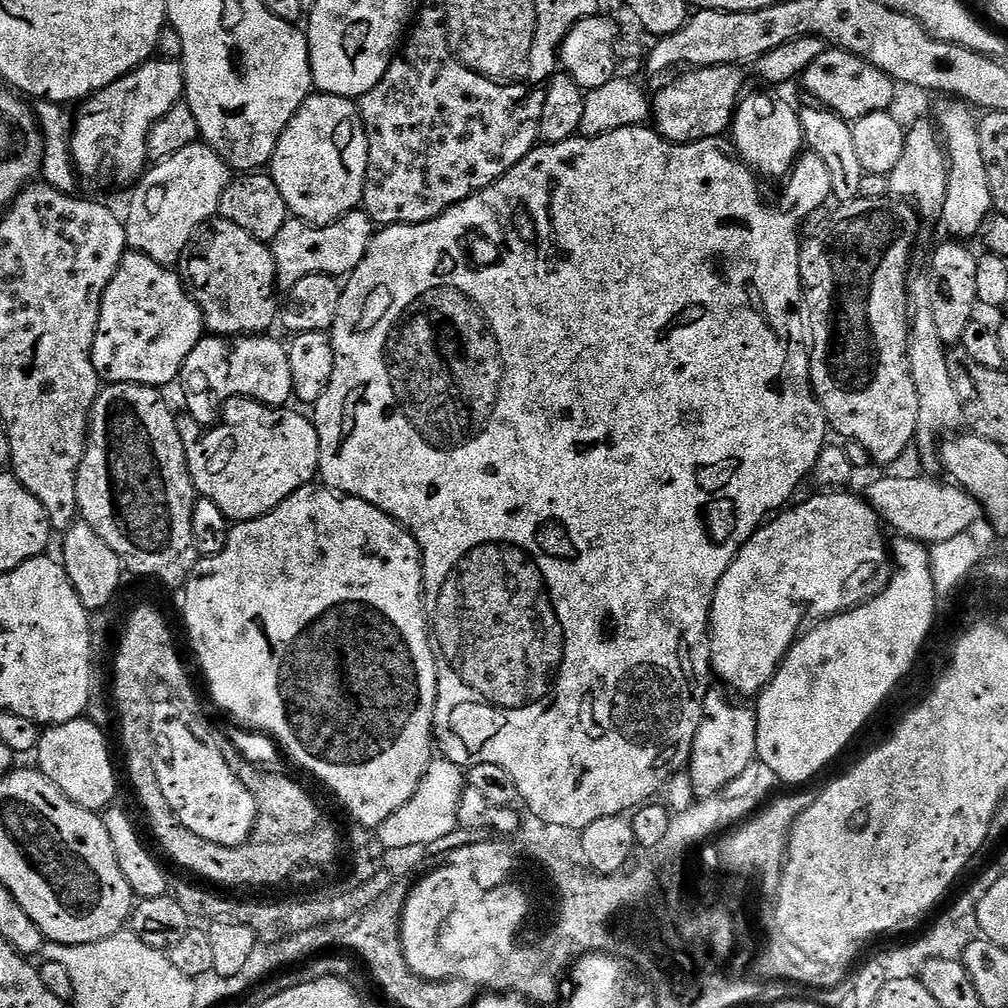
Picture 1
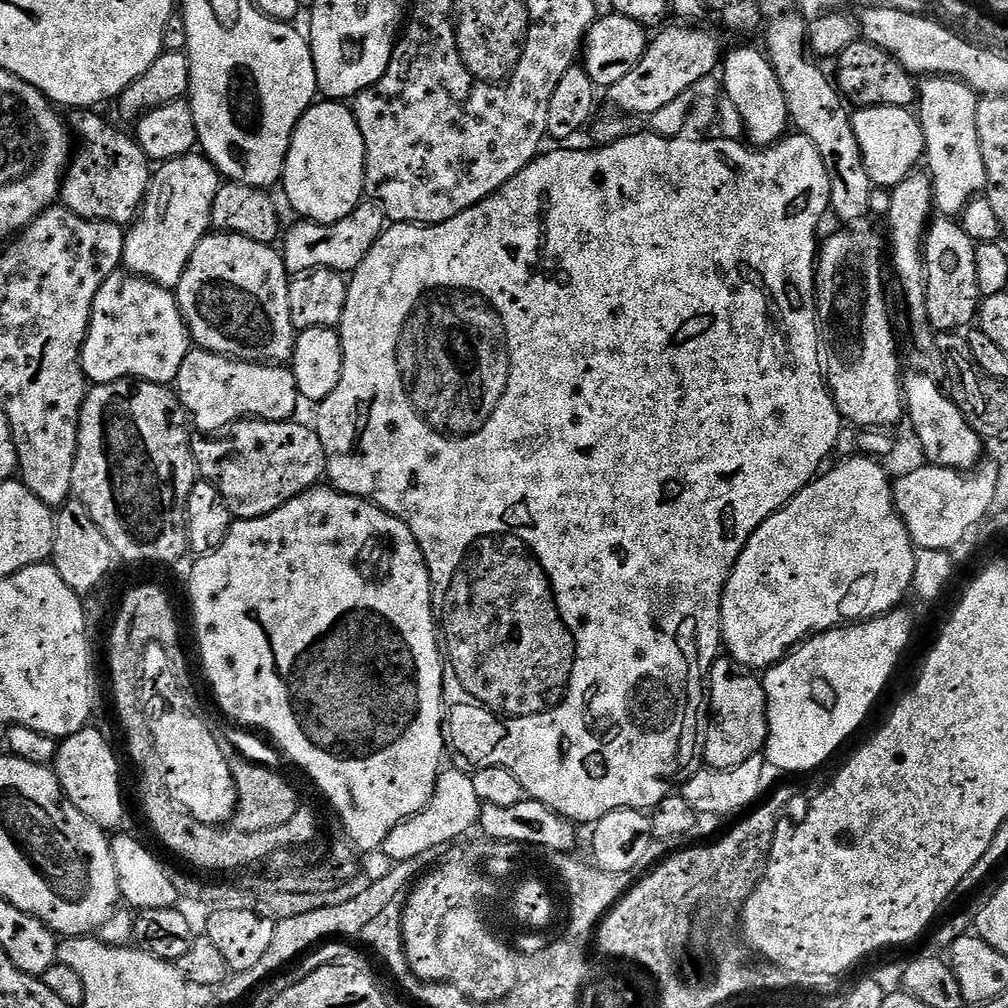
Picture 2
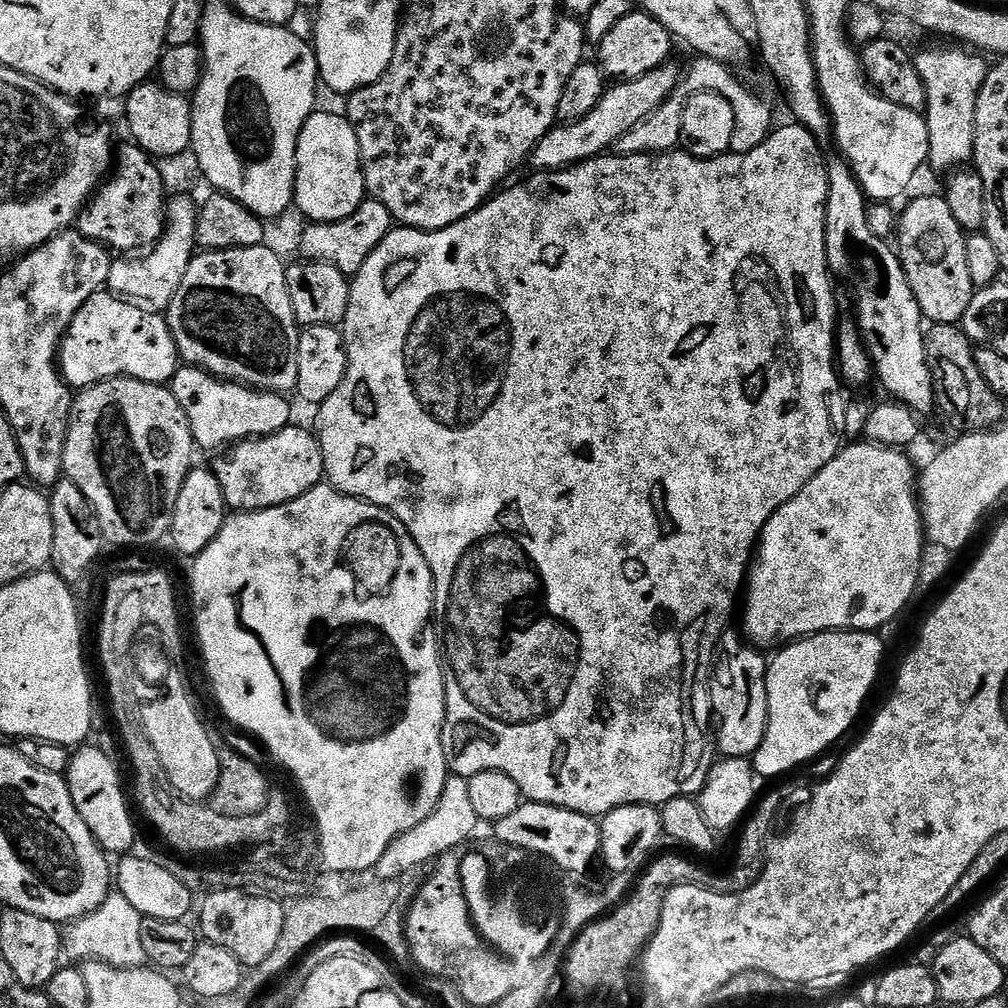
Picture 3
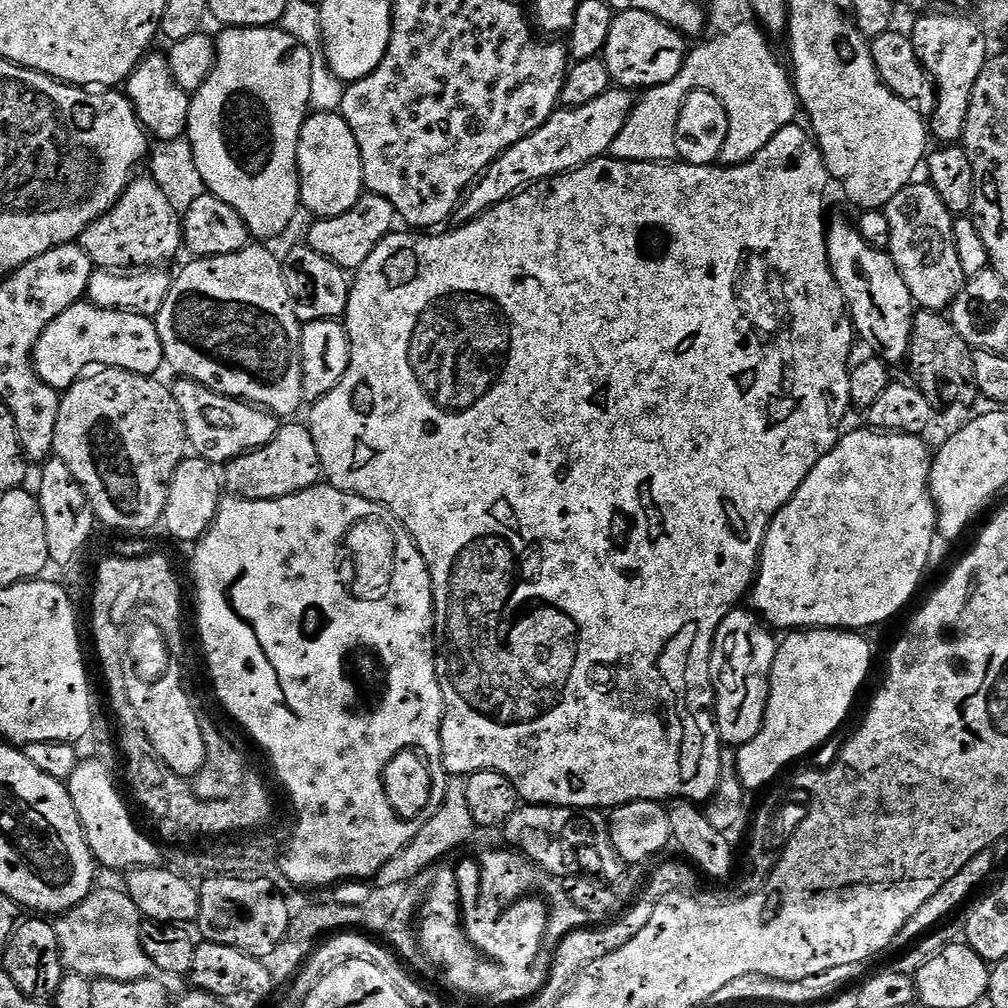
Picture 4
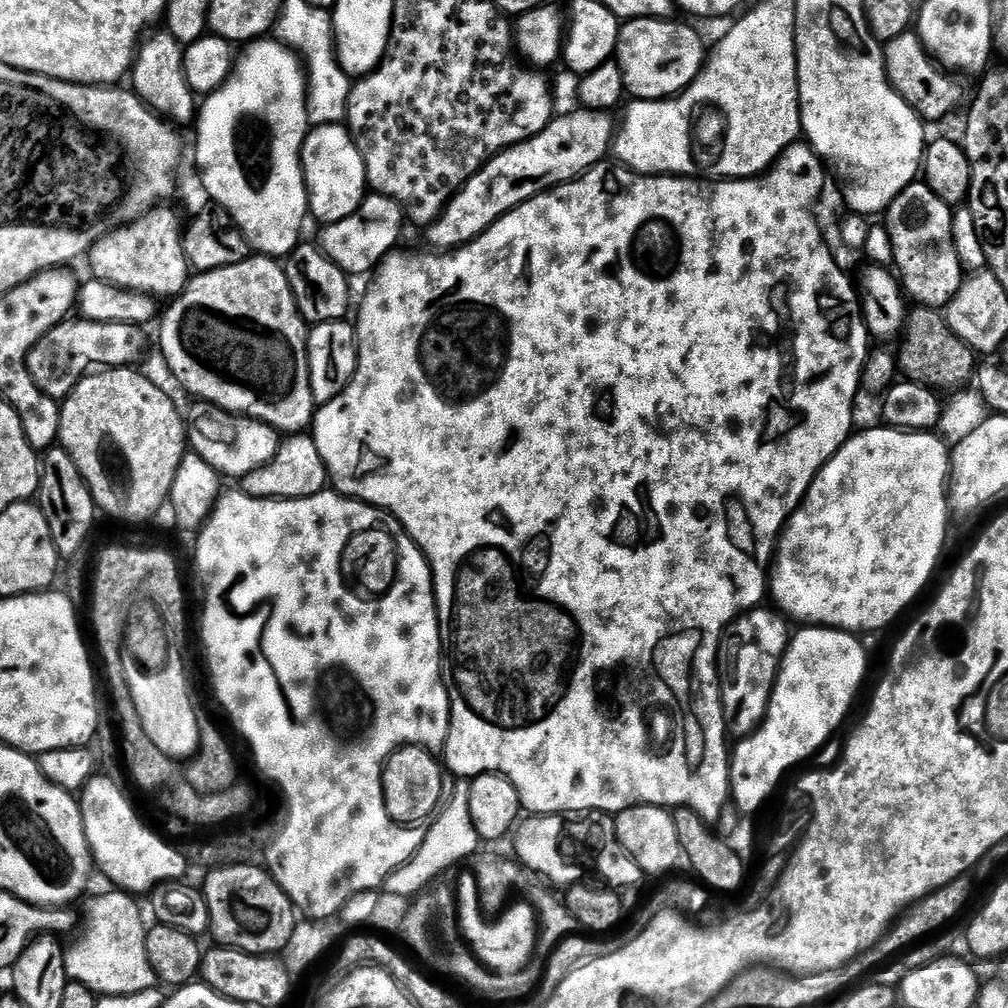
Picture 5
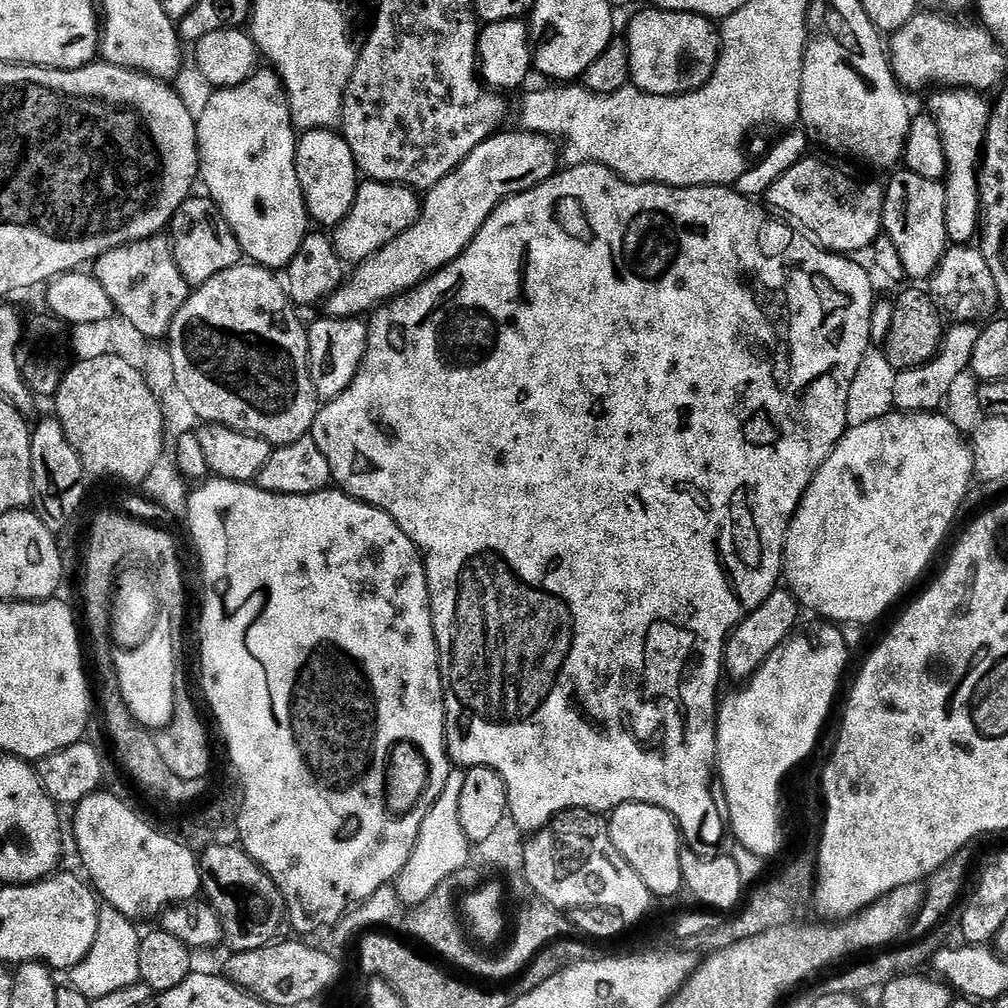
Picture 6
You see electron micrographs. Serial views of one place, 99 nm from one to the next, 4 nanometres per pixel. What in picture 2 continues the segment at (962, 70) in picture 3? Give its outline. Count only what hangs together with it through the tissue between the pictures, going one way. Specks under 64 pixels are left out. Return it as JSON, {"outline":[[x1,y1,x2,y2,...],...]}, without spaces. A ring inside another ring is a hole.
{"outline":[[947,76,925,79,918,88,918,119,924,135,924,155,927,175,932,181,932,203,935,211,944,218,956,218,964,207,985,191,986,162,982,158,982,146,978,142,978,97,970,86,960,80,949,80]]}

